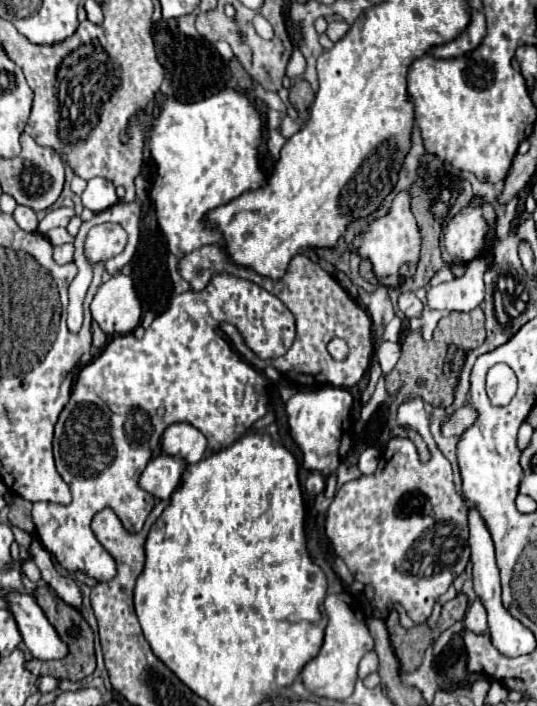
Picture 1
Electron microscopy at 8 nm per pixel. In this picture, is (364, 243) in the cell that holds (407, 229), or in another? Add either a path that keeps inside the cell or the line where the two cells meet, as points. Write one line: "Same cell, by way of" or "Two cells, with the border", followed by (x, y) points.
Same cell, by way of (386, 240)

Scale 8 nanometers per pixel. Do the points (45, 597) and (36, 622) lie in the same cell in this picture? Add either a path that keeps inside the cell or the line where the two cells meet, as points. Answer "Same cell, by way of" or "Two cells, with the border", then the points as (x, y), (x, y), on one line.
Two cells, with the border (33, 596), (36, 603), (46, 614), (48, 621), (54, 626), (58, 635), (62, 638), (62, 641), (66, 642), (68, 647)

